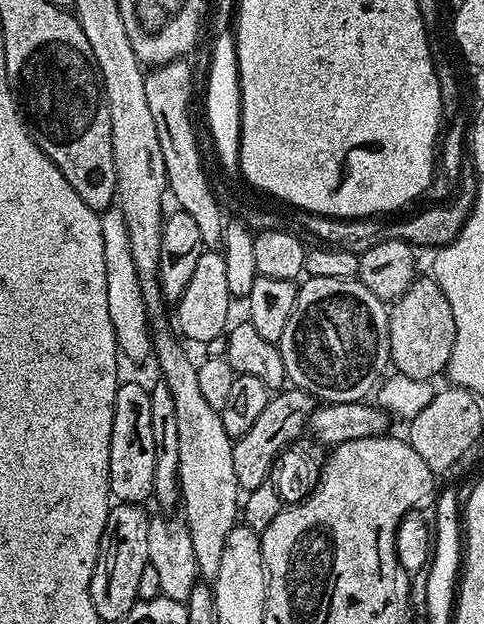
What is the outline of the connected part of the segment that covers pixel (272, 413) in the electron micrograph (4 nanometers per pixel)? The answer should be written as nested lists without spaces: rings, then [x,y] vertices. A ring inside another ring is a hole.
[[[294,388],[284,389],[276,396],[268,397],[265,409],[253,428],[245,432],[245,436],[234,439],[233,442],[233,472],[237,472],[237,480],[244,491],[257,488],[262,482],[271,477],[271,471],[276,465],[279,453],[286,448],[290,442],[298,440],[308,429],[311,416],[317,409],[317,400],[312,394],[306,394],[303,390]]]

